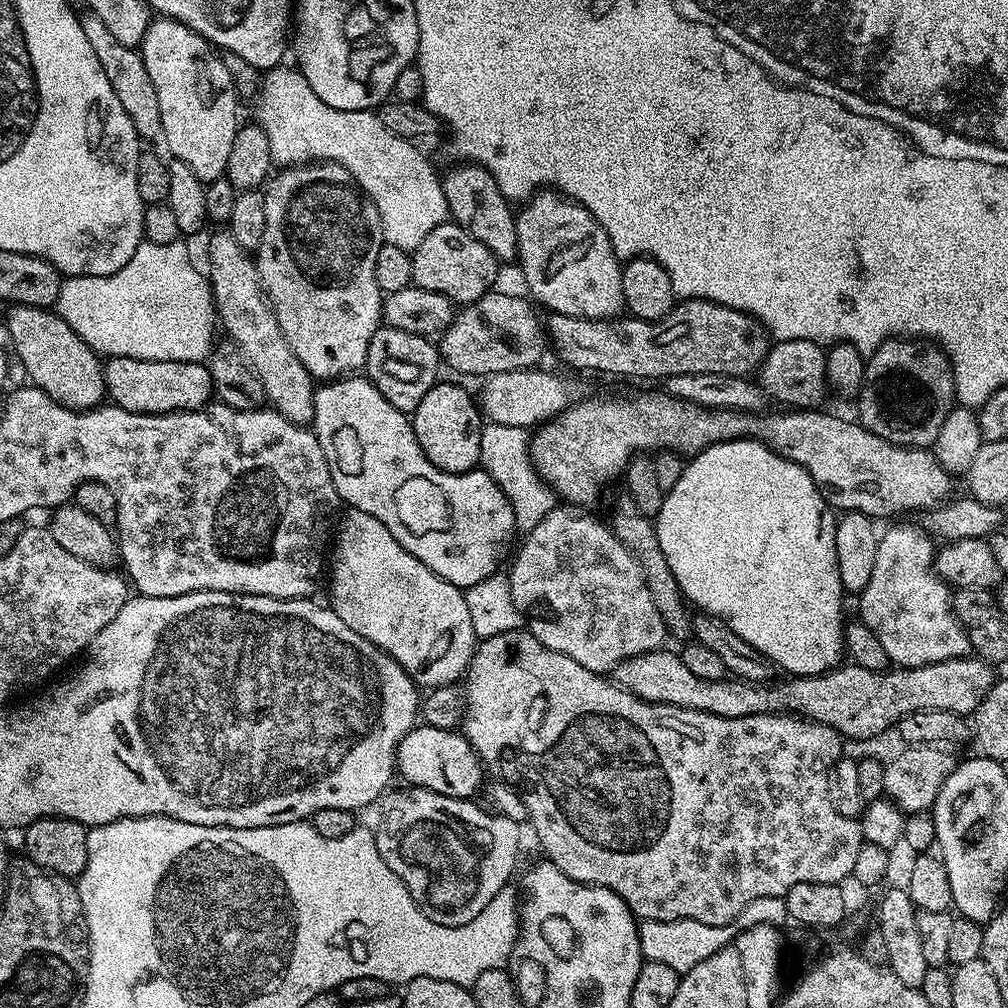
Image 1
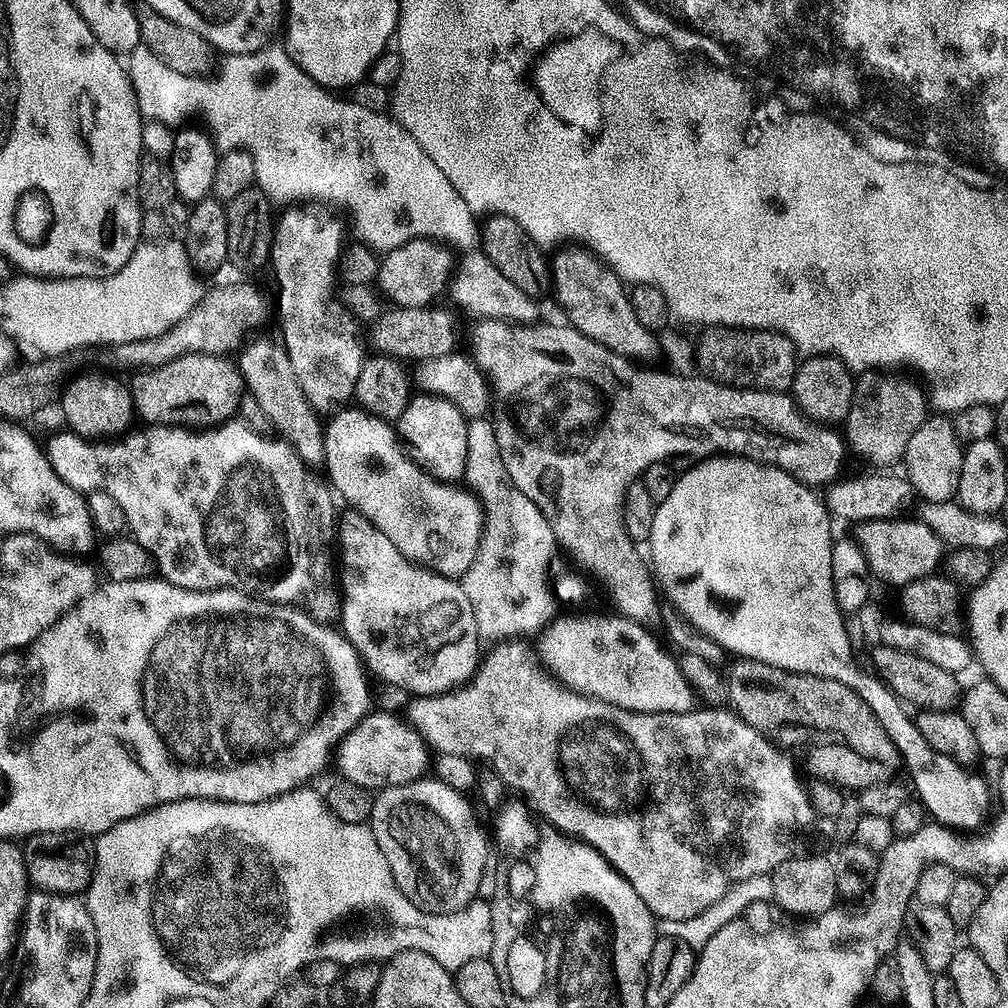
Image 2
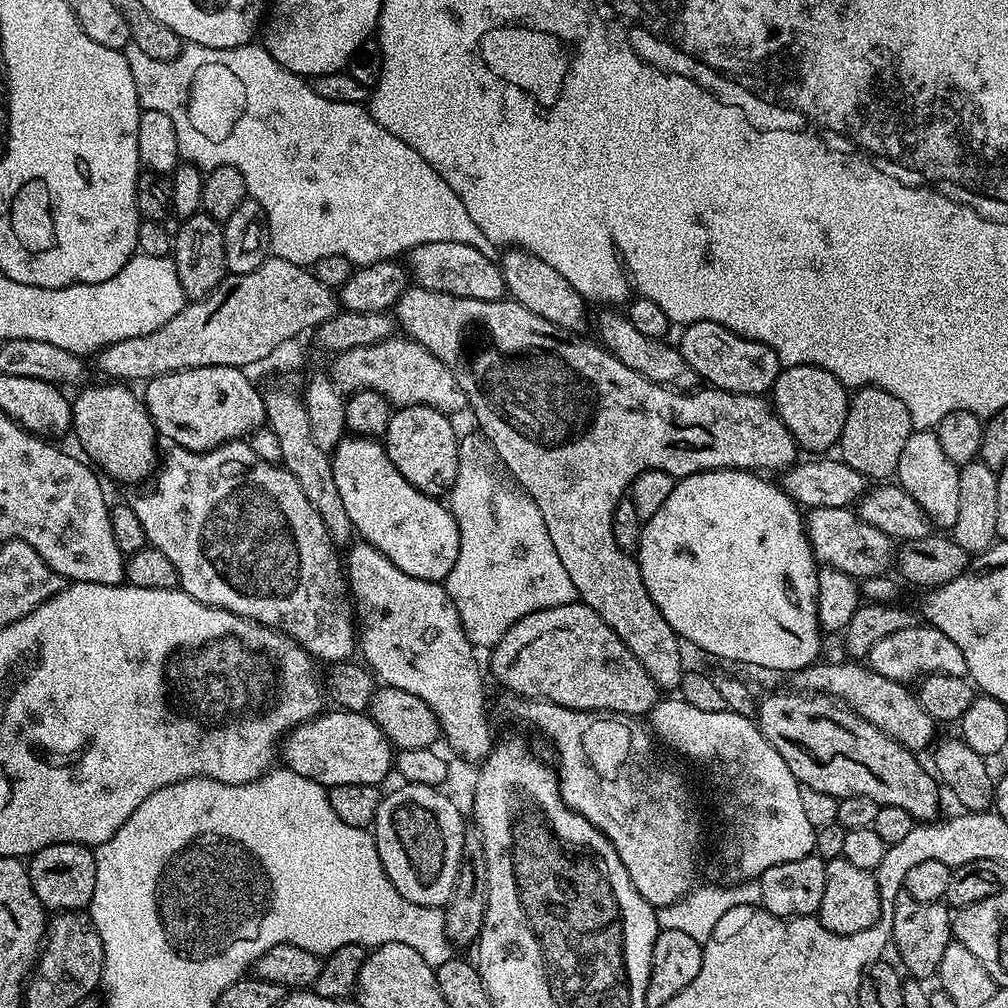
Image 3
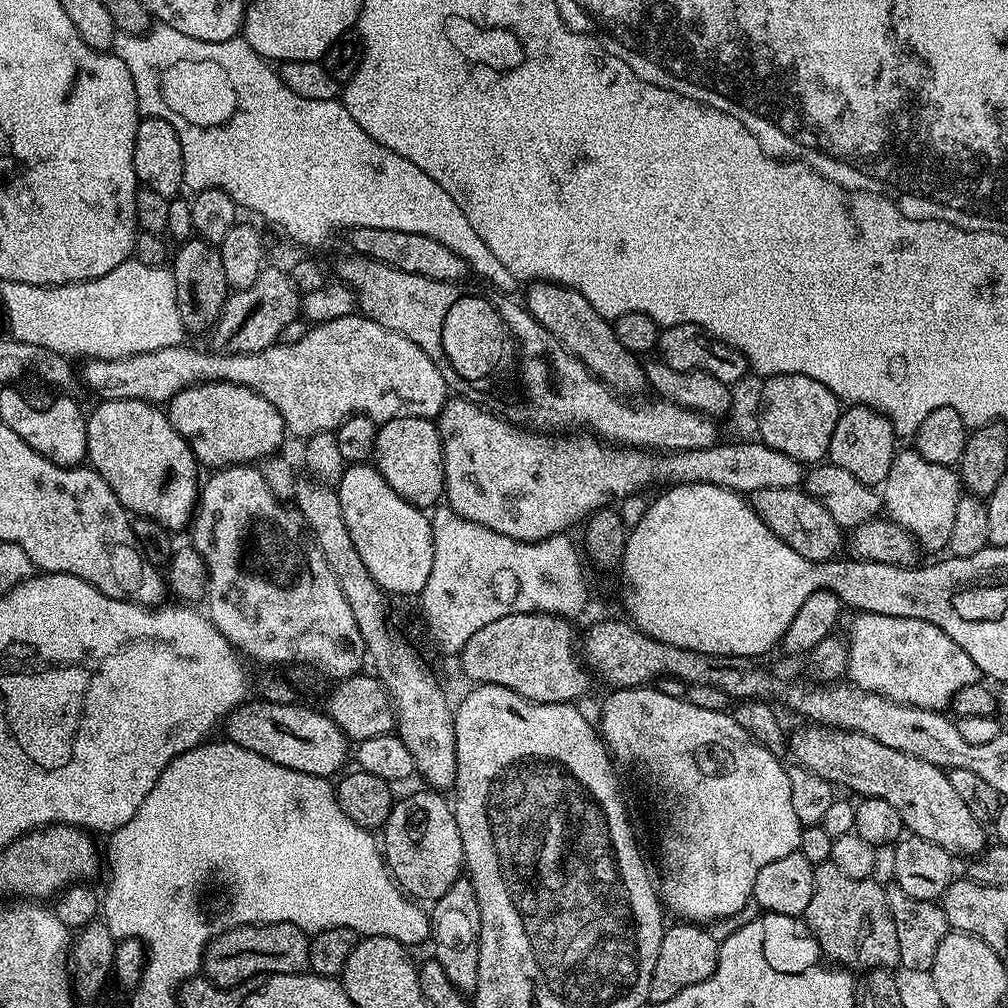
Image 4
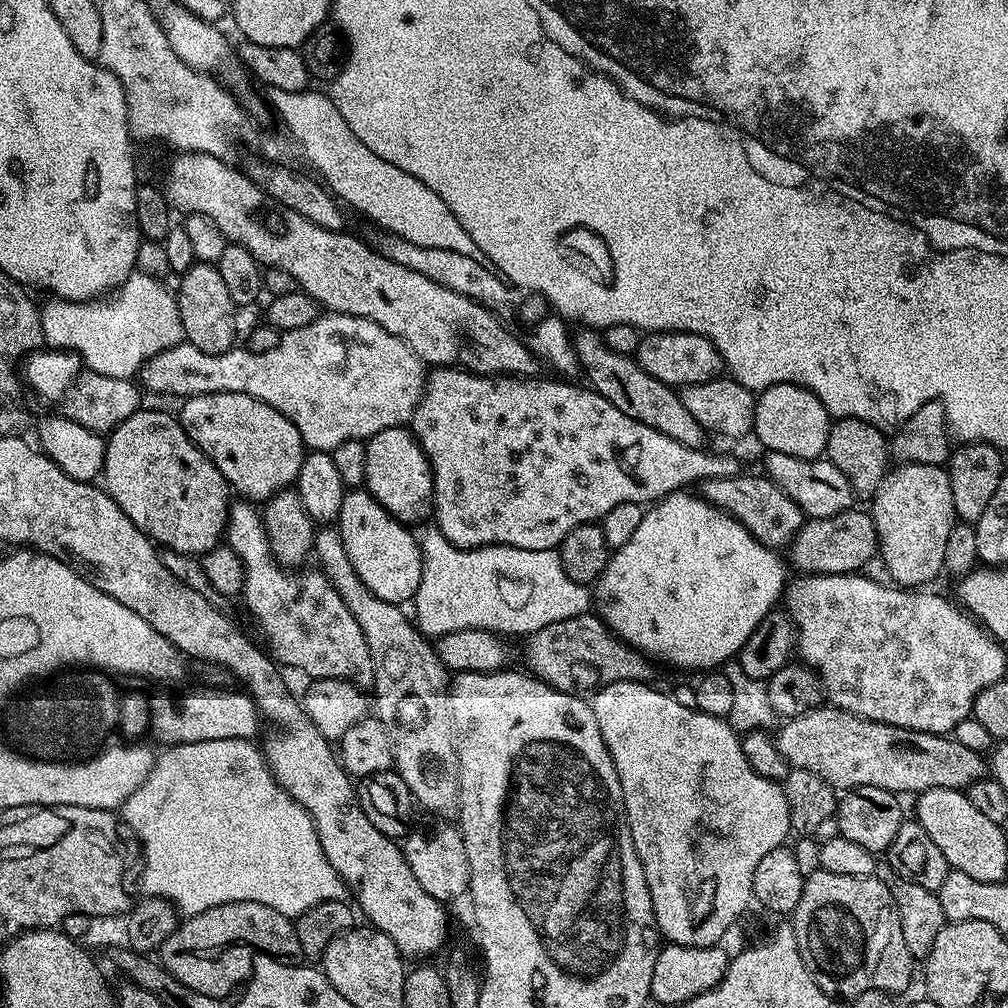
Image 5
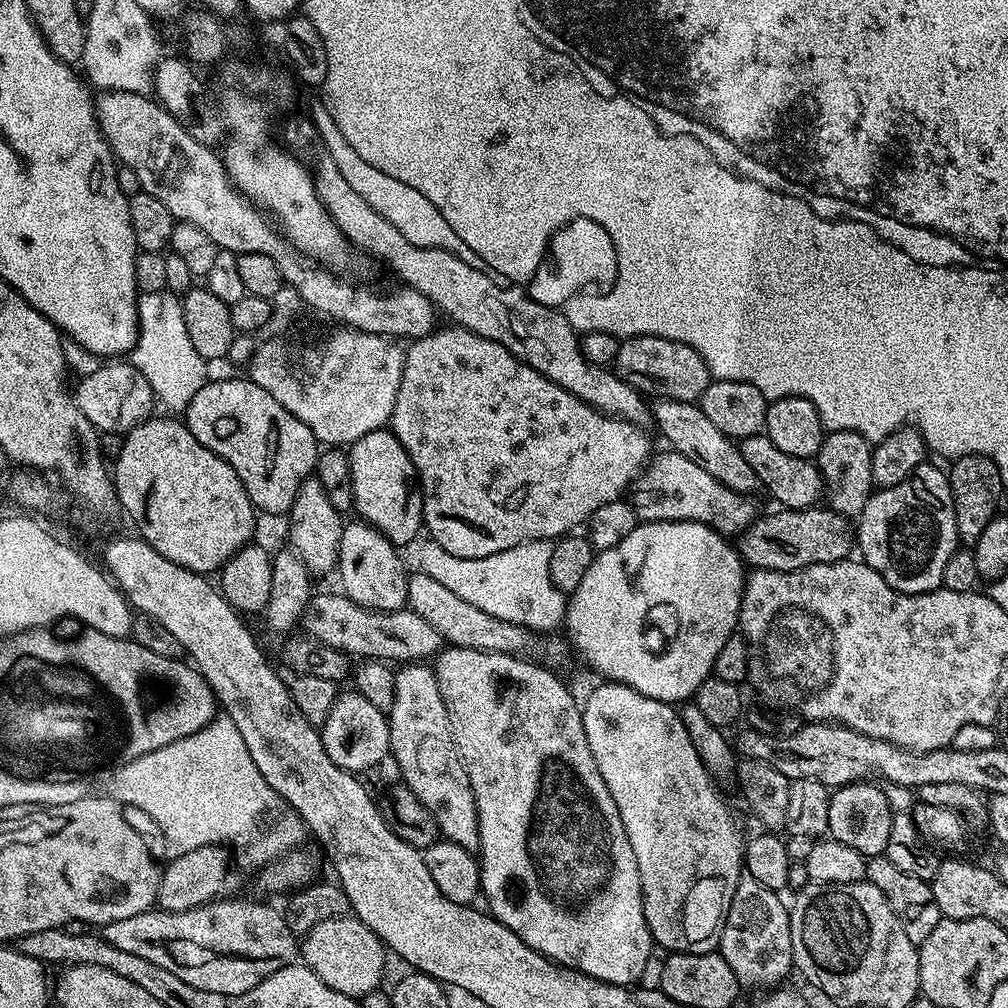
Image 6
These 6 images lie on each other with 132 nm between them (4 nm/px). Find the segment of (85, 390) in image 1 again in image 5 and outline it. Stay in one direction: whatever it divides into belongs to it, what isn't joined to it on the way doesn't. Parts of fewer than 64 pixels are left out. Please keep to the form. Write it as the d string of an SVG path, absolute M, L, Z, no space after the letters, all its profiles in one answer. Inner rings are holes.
M168 412L130 414L119 426L107 433L102 487L115 504L142 530L149 540L175 552L197 558L221 543L228 527L230 489L224 475L217 470L210 457L188 437L179 419Z

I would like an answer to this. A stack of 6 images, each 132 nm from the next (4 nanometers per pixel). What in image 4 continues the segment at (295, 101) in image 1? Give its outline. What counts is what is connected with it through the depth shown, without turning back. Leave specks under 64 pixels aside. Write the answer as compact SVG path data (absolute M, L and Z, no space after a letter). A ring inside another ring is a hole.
M157 23L149 27L148 31L142 33L141 36L117 31L114 51L118 58L122 58L122 62L126 62L126 70L130 70L130 78L134 78L134 90L138 98L141 117L157 116L165 119L177 131L182 148L183 187L185 189L192 188L193 193L207 188L226 190L226 194L234 198L237 209L249 208L250 211L257 212L270 227L277 228L286 239L293 240L294 243L301 244L304 248L322 247L339 228L351 230L358 227L370 227L378 230L406 230L406 234L426 234L426 238L434 238L434 242L442 242L442 246L454 250L454 254L467 260L469 269L475 275L477 272L482 279L489 280L492 283L489 285L495 291L501 294L515 293L514 290L518 287L516 276L510 274L510 270L506 270L506 265L492 253L490 246L486 246L486 242L482 242L482 238L474 234L474 226L470 226L458 202L454 202L454 198L450 198L450 194L446 194L446 190L442 190L442 186L438 186L438 182L434 182L434 178L430 178L426 170L418 170L418 166L402 158L402 154L394 154L394 150L374 142L374 138L370 138L370 134L366 134L366 130L362 130L362 126L358 126L358 122L350 118L345 108L268 108L268 96L260 96L260 61L263 58L250 45L202 42L198 38L190 38L190 34L182 34L174 30L168 24Z

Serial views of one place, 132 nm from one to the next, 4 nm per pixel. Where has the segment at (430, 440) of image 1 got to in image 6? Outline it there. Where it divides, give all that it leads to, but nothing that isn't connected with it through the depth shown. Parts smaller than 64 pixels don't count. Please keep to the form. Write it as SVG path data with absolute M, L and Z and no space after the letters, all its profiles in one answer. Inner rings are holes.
M387 427L358 438L347 449L350 475L354 478L354 512L397 546L408 544L424 528L424 496L402 442Z

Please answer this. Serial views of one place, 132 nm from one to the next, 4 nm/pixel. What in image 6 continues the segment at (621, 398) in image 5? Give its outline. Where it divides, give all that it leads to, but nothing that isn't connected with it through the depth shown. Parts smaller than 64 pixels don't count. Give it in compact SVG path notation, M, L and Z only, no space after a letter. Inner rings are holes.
M656 398L651 401L650 411L654 428L672 443L669 444L671 451L680 452L686 458L690 458L690 462L698 462L698 466L702 466L702 470L708 471L713 478L718 478L722 486L730 486L730 490L749 494L755 493L755 488L761 487L754 470L750 470L750 462L742 458L739 443L722 434L722 430L718 430L718 426L714 426L710 418L706 418L699 403Z

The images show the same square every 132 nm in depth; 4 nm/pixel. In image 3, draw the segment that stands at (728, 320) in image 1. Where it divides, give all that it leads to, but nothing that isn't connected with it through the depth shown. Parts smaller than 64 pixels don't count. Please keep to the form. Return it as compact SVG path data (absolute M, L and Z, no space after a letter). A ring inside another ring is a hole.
M422 242L406 253L406 267L411 279L426 290L479 300L503 300L506 296L499 263L466 242Z

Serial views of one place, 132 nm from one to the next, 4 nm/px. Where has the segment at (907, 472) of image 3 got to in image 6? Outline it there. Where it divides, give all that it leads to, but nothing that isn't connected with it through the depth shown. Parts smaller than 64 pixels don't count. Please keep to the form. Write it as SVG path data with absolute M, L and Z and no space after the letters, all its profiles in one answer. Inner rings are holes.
M925 462L917 466L907 480L889 488L876 488L860 511L858 523L854 528L854 540L858 545L858 552L861 552L859 555L863 563L882 574L882 578L890 587L908 594L935 592L941 587L942 570L946 567L946 562L950 562L950 554L954 554L958 547L954 498L948 473L943 467L935 468L931 462Z

